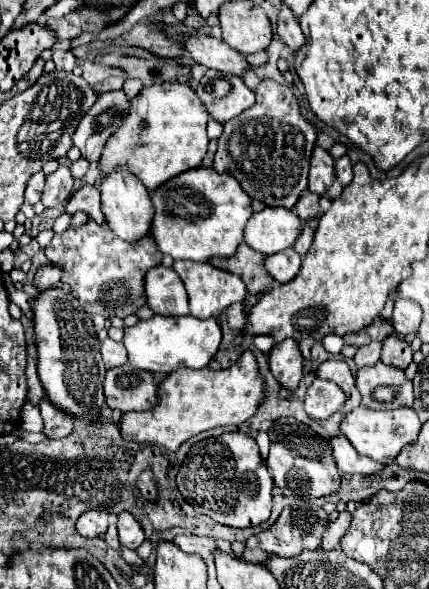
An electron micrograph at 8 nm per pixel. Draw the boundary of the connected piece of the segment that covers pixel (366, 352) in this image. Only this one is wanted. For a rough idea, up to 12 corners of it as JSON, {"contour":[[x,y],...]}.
{"contour":[[372,341],[356,351],[358,367],[370,367],[380,361],[382,343]]}

